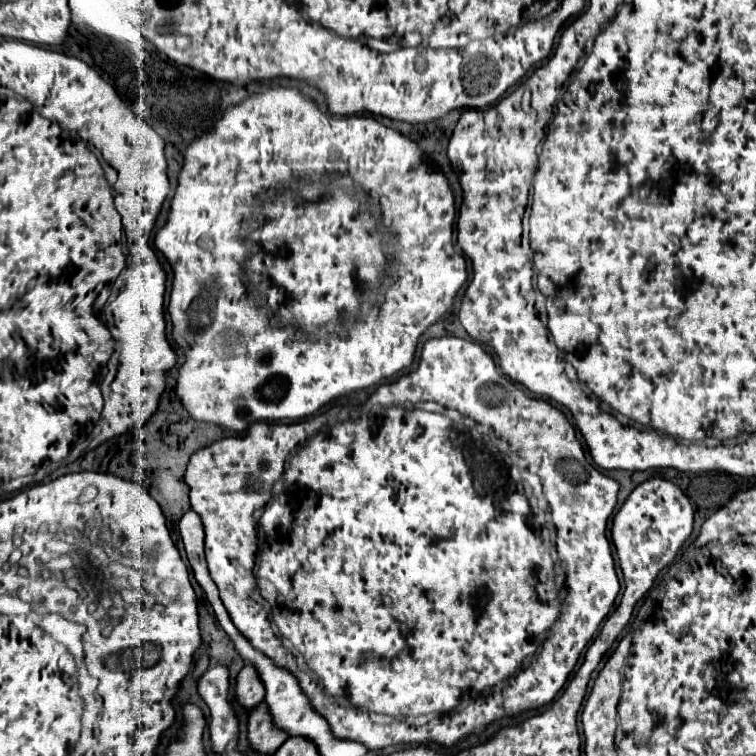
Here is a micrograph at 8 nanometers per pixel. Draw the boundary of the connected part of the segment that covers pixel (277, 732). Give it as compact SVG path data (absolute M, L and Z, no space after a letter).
M265 702L257 704L249 716L249 742L255 750L273 754L287 740L287 732L277 728Z

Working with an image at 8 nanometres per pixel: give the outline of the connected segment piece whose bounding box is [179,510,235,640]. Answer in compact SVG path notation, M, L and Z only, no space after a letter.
M189 510L181 522L179 522L179 532L181 532L181 538L183 538L183 544L185 544L185 552L187 552L187 560L193 568L193 574L195 574L195 580L199 582L199 586L205 590L207 594L207 600L211 602L213 610L215 610L215 616L217 616L217 622L221 624L221 628L231 636L231 640L235 640L235 624L233 620L229 618L221 598L219 598L219 590L215 586L215 582L211 580L209 576L209 570L207 570L207 562L205 562L205 552L203 552L203 540L205 540L205 530L203 530L203 522L201 522L201 516L195 516L193 510Z

